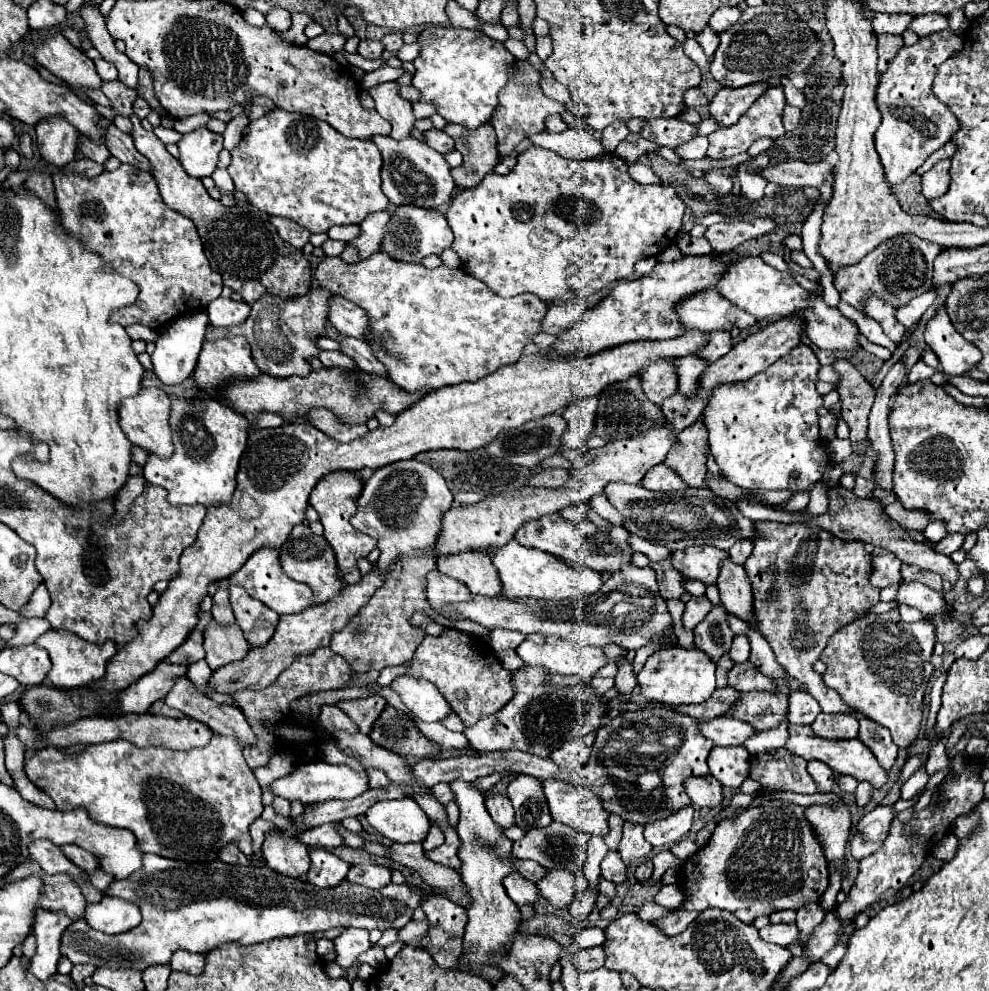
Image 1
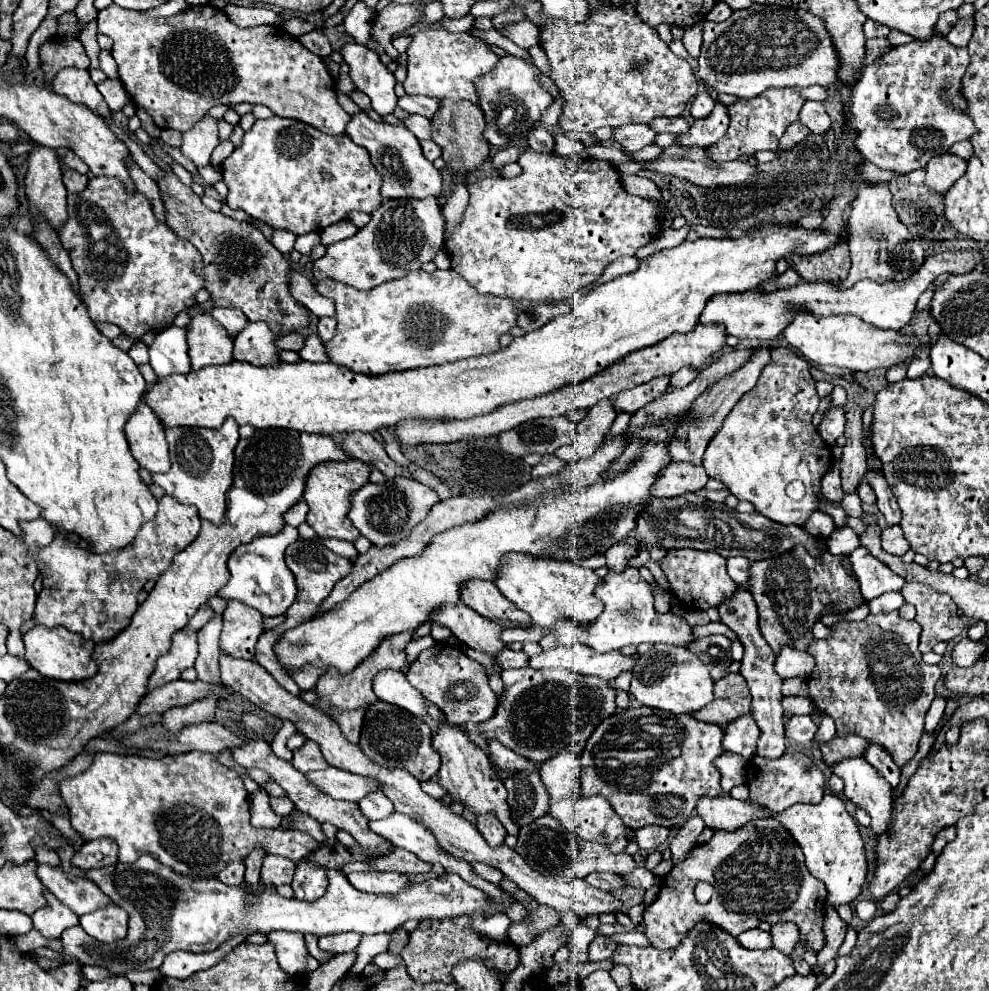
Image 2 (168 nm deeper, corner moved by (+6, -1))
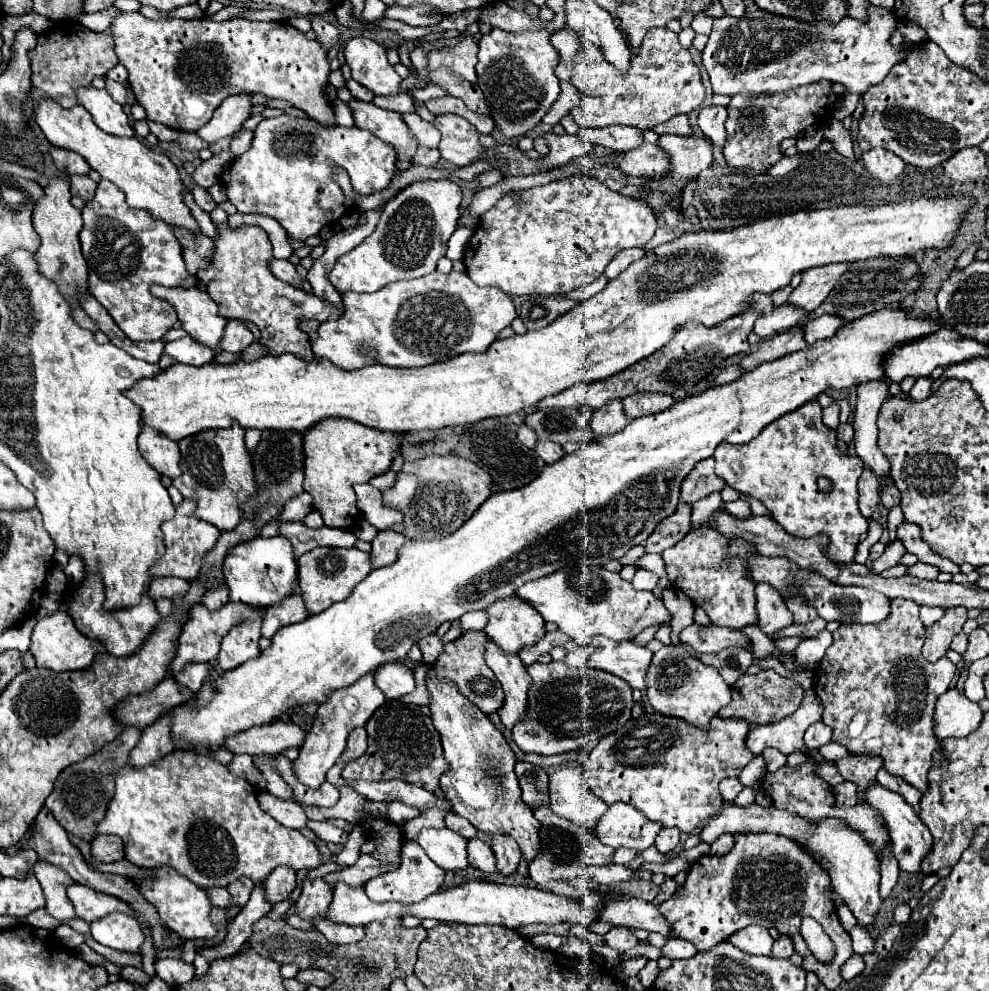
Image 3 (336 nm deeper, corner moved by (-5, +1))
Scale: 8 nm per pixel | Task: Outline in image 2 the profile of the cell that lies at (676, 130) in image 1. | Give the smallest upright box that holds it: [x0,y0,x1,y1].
[613,125,655,151]

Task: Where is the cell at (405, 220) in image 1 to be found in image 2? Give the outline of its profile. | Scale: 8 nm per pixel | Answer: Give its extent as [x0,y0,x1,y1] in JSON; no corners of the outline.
[313,197,445,291]

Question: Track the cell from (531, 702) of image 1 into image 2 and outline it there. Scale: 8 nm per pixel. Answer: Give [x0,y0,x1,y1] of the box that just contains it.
[479,669,617,765]

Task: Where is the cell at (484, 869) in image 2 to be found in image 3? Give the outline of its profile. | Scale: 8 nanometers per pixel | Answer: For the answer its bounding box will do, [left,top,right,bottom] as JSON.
[468,837,498,875]

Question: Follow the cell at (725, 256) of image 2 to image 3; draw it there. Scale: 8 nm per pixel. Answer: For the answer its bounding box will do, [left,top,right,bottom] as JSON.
[126,197,972,441]

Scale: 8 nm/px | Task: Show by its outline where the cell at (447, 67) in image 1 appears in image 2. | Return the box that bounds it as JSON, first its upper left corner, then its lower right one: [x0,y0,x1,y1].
[403,27,499,103]

